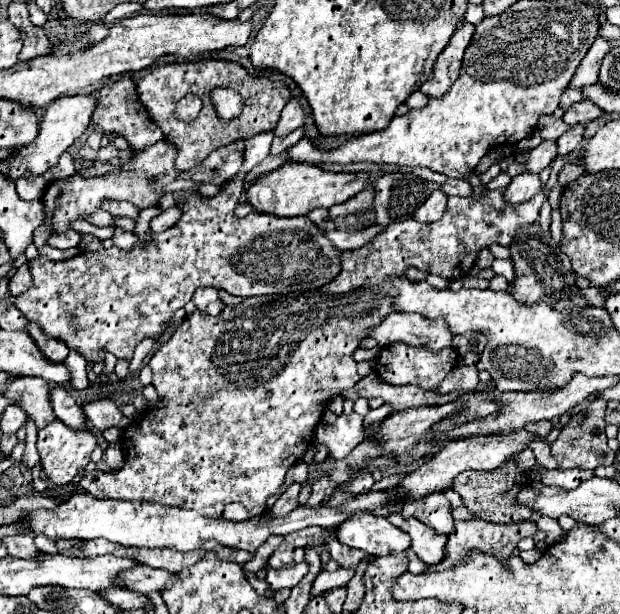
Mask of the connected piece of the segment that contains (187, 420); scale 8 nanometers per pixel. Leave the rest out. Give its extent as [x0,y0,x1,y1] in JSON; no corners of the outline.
[78,188,546,518]

